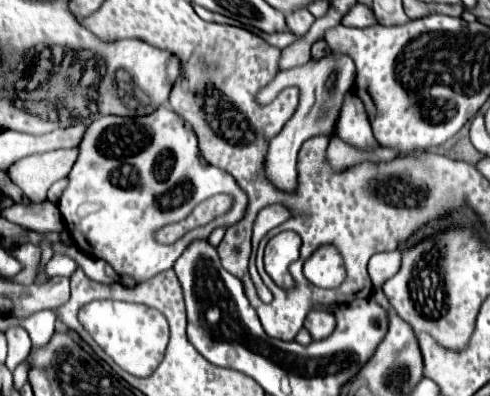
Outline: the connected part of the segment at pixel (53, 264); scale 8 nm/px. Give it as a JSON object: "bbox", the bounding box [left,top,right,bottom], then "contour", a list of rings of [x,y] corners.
{"bbox":[43,254,77,278],"contour":[[[57,254],[47,262],[43,274],[49,278],[51,276],[71,276],[75,272],[75,268],[77,268],[77,264],[73,259],[66,255]]]}

